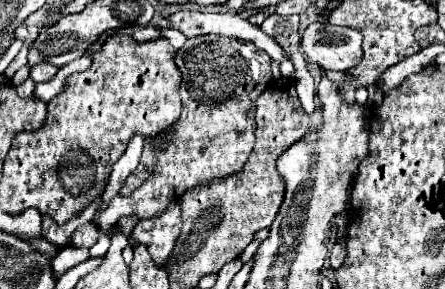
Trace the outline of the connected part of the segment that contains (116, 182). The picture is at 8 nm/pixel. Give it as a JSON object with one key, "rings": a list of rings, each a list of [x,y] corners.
{"rings":[[[136,134],[136,136],[130,140],[130,144],[128,144],[126,152],[122,154],[122,158],[120,158],[120,160],[114,164],[114,168],[112,168],[110,182],[108,182],[108,186],[106,186],[104,194],[102,194],[102,198],[104,198],[102,208],[106,208],[106,204],[120,192],[120,188],[122,188],[124,180],[128,178],[128,174],[130,174],[132,170],[136,170],[136,166],[138,166],[138,162],[140,162],[140,156],[142,156],[142,148],[144,148],[144,134]]]}

